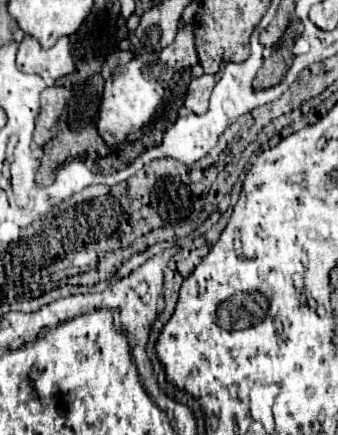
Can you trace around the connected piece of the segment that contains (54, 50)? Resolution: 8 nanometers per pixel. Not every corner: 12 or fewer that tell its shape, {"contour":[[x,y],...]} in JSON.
{"contour":[[69,37],[43,49],[19,43],[17,67],[45,79],[75,71]]}

